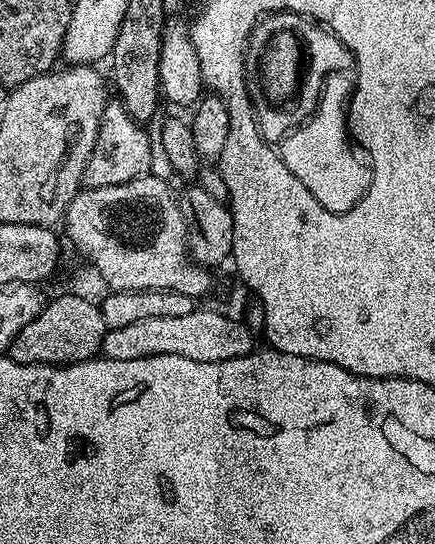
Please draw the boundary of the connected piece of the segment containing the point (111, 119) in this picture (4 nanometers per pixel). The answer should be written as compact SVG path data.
M108 100L103 119L99 123L99 134L97 143L93 147L93 155L83 172L83 185L88 189L117 187L121 183L129 183L148 174L150 174L148 130L140 122L132 119L122 101Z

